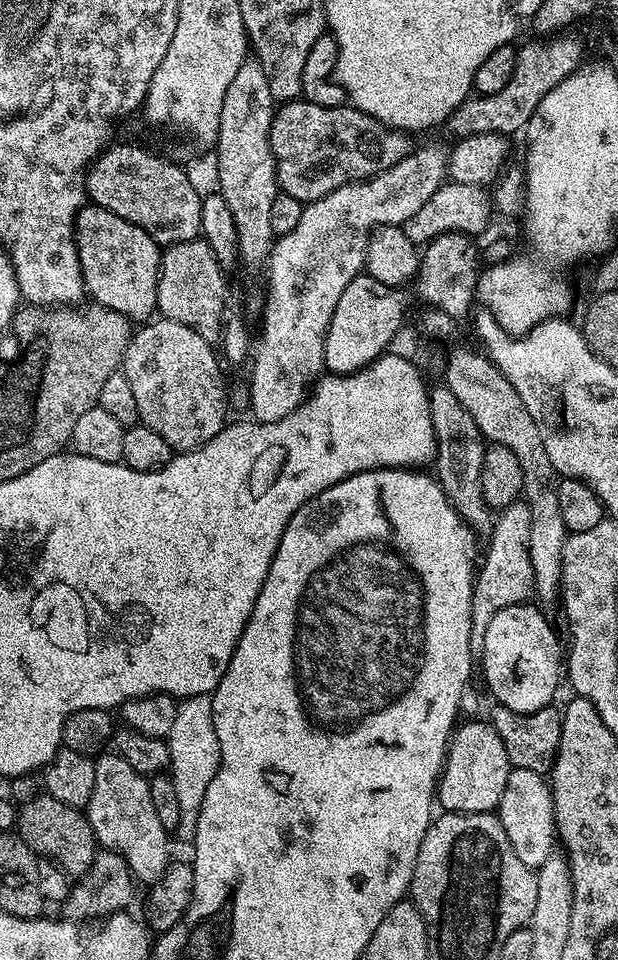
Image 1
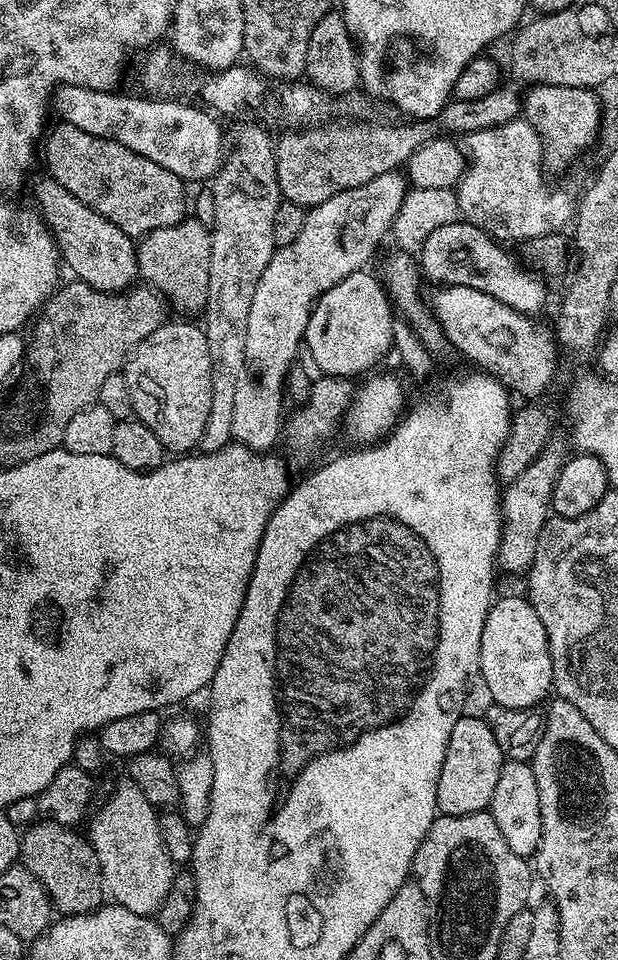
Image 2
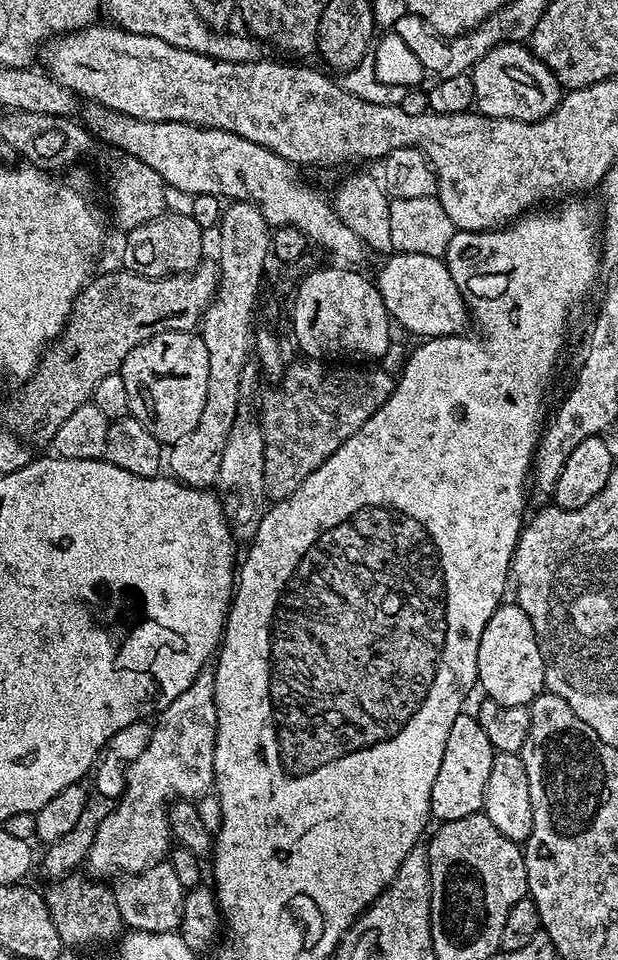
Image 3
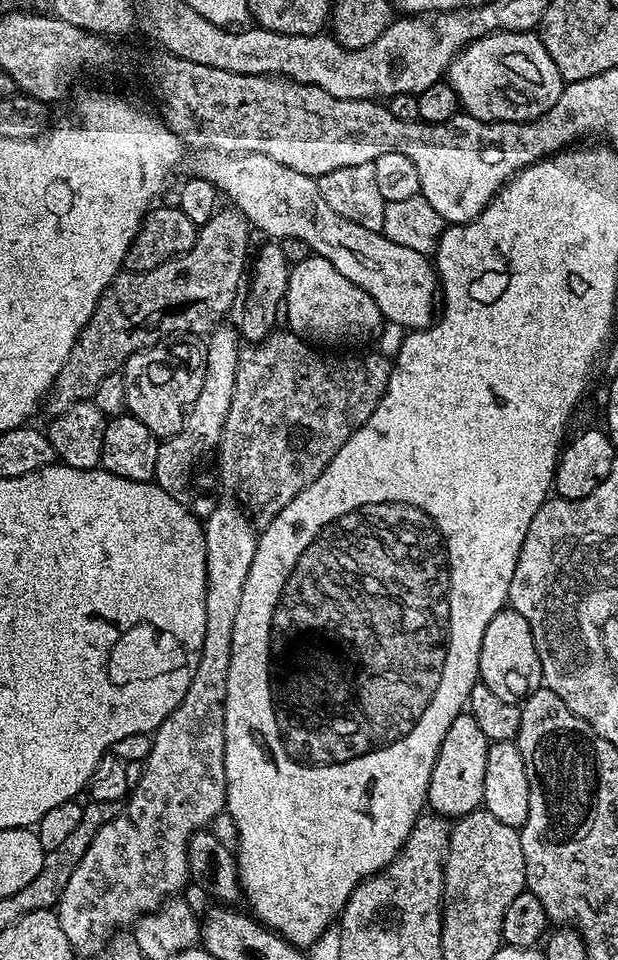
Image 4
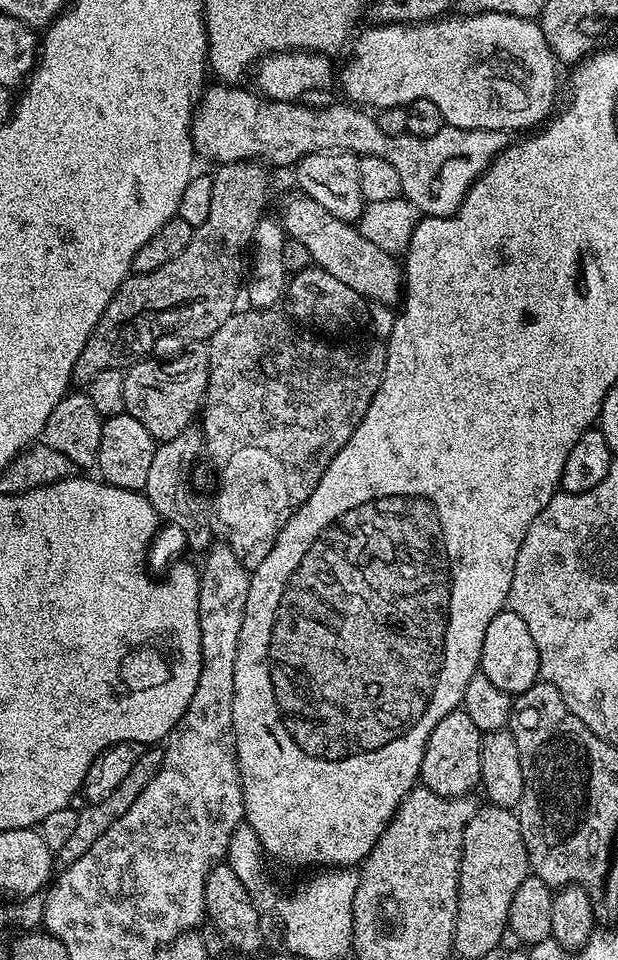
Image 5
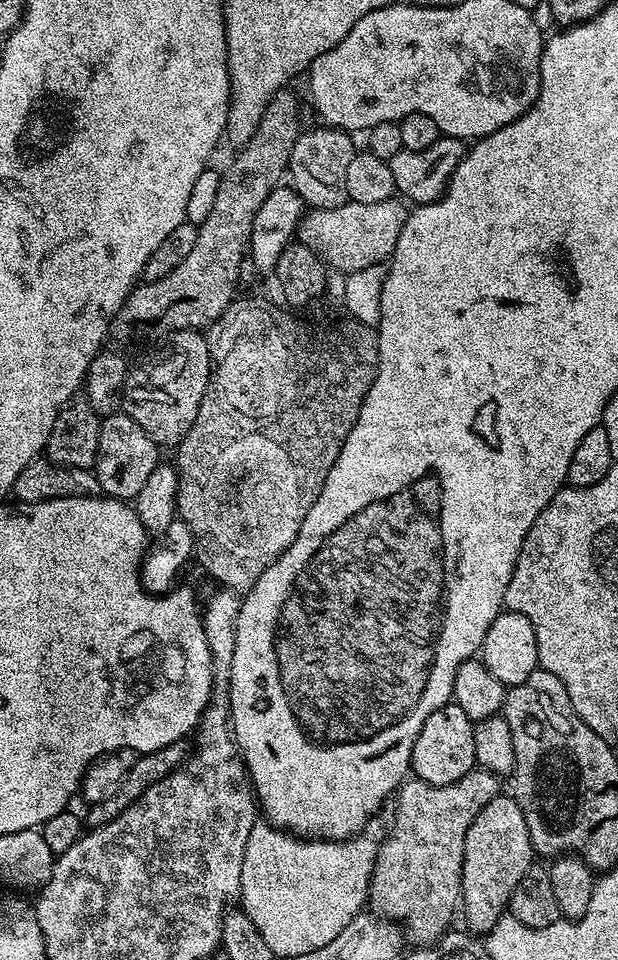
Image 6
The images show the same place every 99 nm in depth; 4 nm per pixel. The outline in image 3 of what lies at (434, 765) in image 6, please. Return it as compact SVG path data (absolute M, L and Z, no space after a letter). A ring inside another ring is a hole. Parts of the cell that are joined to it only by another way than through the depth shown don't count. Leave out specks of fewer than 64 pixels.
M461 714L454 718L450 735L446 737L446 750L442 750L442 766L438 766L438 778L434 778L434 790L430 798L432 816L437 821L457 820L481 811L484 807L486 784L490 782L490 768L494 766L497 751L490 746L490 738L482 731L475 715Z

